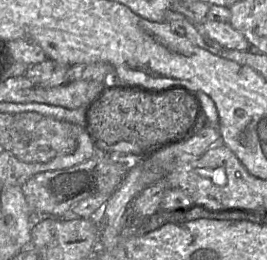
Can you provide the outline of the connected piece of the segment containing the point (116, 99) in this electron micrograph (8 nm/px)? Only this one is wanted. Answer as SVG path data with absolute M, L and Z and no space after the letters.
M110 89L90 109L88 120L93 134L107 148L123 154L135 154L149 151L184 132L194 121L198 111L197 99L181 90L152 95L139 89Z

